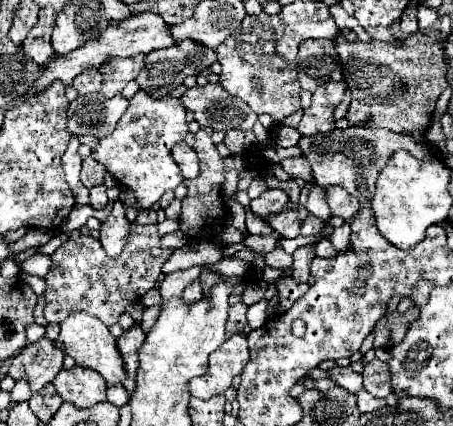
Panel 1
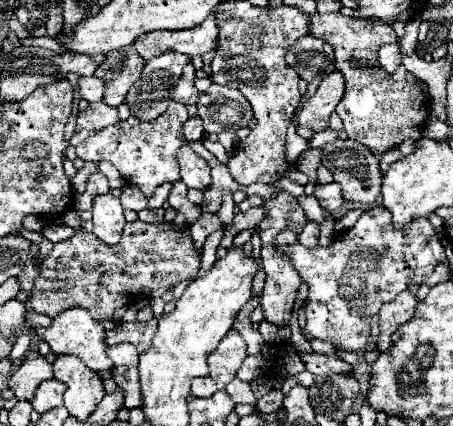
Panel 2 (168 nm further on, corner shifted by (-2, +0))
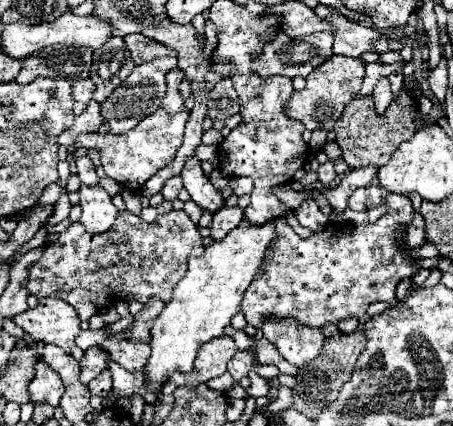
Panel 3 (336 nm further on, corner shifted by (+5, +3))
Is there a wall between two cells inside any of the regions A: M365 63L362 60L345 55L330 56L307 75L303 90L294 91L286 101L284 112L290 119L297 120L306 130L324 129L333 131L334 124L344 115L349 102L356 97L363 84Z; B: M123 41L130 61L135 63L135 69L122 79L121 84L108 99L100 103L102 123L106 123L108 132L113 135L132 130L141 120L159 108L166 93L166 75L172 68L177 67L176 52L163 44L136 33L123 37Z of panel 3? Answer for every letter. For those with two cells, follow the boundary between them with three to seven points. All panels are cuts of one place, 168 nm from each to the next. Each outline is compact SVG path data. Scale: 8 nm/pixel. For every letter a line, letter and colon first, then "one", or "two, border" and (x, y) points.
A: one
B: two, border (175, 57), (170, 55), (156, 57), (138, 63), (135, 66)

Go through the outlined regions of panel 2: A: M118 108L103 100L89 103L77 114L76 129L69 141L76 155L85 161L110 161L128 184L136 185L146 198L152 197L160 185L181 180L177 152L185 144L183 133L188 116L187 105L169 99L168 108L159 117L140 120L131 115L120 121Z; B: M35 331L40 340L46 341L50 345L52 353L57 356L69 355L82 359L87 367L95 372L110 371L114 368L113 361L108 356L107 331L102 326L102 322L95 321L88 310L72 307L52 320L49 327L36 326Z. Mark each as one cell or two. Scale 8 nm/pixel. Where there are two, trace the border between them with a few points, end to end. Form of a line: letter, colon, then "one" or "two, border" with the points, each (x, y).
A: two, border (119, 120), (108, 124), (75, 146)
B: one

